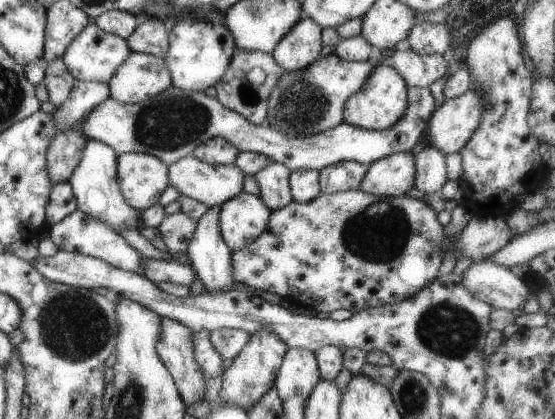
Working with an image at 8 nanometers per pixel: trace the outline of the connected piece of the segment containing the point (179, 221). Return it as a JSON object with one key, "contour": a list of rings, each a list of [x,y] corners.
{"contour":[[[179,211],[165,215],[157,228],[168,252],[180,253],[188,247],[196,228],[196,221]]]}

